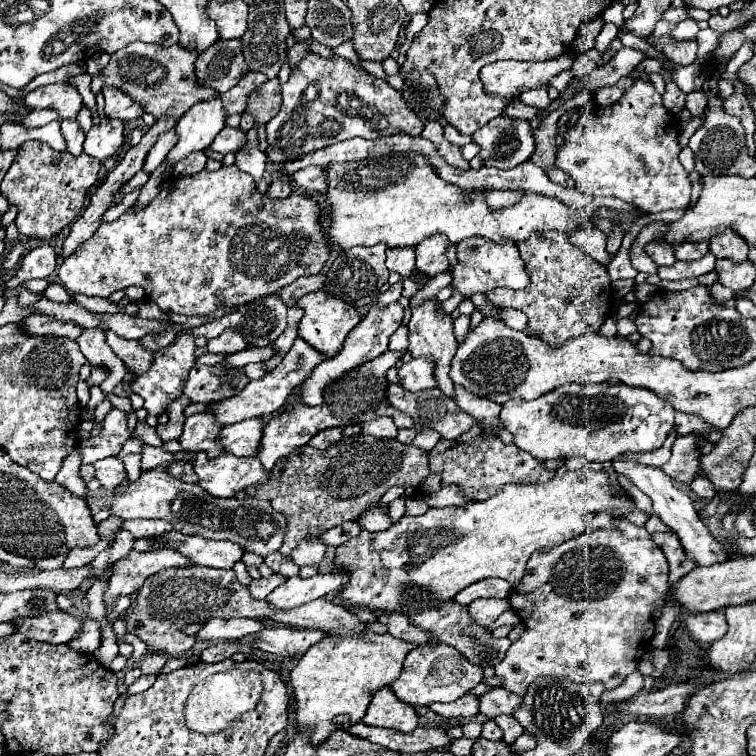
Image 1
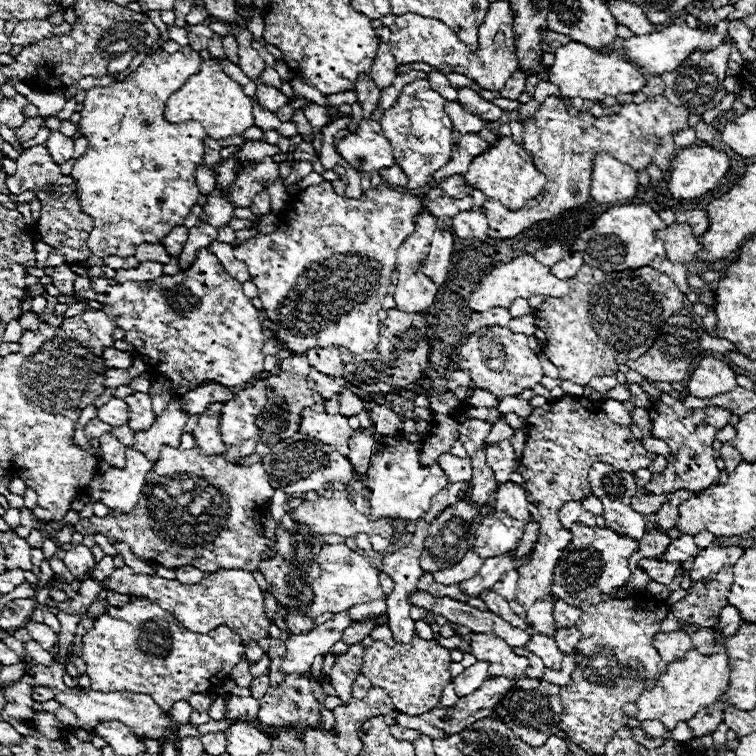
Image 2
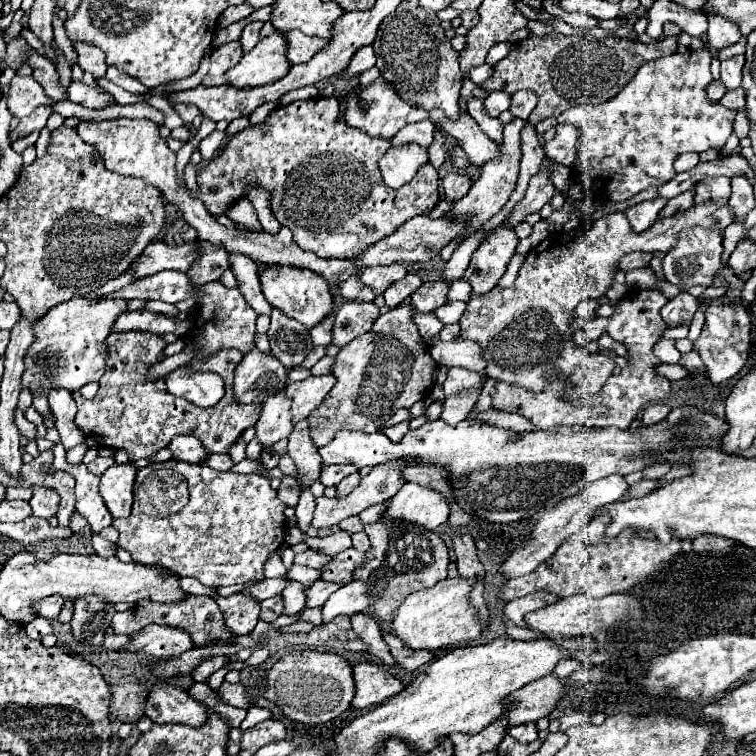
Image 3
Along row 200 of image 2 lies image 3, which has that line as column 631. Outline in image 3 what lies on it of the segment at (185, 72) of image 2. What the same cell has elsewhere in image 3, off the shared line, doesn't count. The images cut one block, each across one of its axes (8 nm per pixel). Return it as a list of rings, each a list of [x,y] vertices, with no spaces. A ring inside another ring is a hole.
[[[688,50],[686,54],[672,54],[672,56],[658,58],[658,60],[654,60],[654,62],[646,62],[646,64],[638,70],[638,74],[636,74],[636,76],[620,90],[620,94],[614,96],[610,102],[594,104],[594,106],[590,106],[590,104],[580,104],[580,106],[574,106],[574,108],[562,112],[562,114],[558,116],[558,122],[560,122],[560,124],[574,124],[574,126],[578,126],[578,128],[582,130],[582,138],[580,138],[580,146],[578,146],[578,166],[574,166],[576,182],[580,182],[586,190],[592,190],[592,194],[594,194],[596,198],[598,198],[598,186],[602,186],[604,200],[622,202],[622,200],[628,200],[628,198],[636,196],[638,192],[642,192],[642,190],[646,190],[646,188],[650,188],[650,186],[660,188],[662,184],[670,182],[670,180],[676,176],[676,170],[674,170],[672,164],[674,164],[674,160],[676,160],[678,154],[682,154],[682,152],[698,152],[698,154],[700,154],[700,152],[706,152],[706,150],[710,150],[710,148],[720,150],[720,148],[726,144],[728,136],[732,134],[732,122],[734,122],[736,112],[728,110],[728,108],[722,106],[720,102],[712,102],[712,100],[708,98],[708,92],[706,92],[706,90],[708,90],[708,86],[710,86],[710,82],[712,82],[710,62],[712,62],[712,56],[710,56],[706,50]]]

